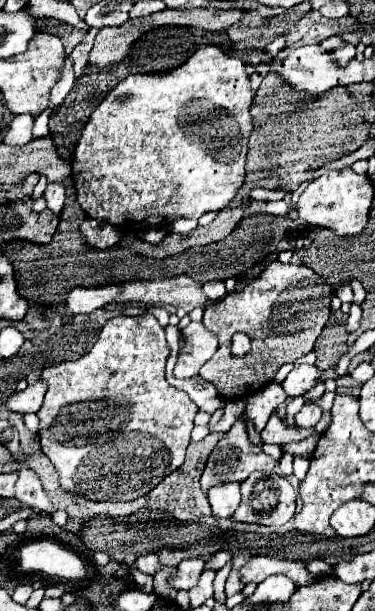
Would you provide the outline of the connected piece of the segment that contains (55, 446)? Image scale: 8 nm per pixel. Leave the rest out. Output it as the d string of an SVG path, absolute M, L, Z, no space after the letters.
M145 311L143 315L139 316L119 315L111 317L103 325L103 329L99 333L99 339L95 341L95 345L91 347L89 353L81 355L77 361L63 361L63 363L55 363L55 365L49 365L49 367L43 369L41 379L47 381L49 389L47 389L47 395L45 395L45 403L37 413L37 417L41 419L39 441L41 441L41 447L43 447L43 453L55 465L55 469L61 477L61 487L65 491L75 491L77 495L83 495L85 499L91 499L91 501L133 501L137 497L147 495L167 475L171 475L173 471L177 471L183 465L185 451L187 451L187 445L191 441L191 429L193 429L193 417L197 413L197 405L189 399L187 393L183 393L175 387L169 387L169 383L165 379L165 361L167 361L169 353L171 353L171 349L165 341L165 327L161 327L157 319L151 313Z

